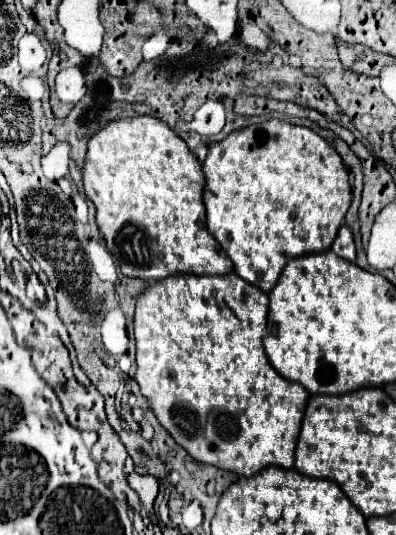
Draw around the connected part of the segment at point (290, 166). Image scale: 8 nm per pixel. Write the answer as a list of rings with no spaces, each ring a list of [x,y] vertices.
[[[268,120],[238,130],[214,144],[202,162],[206,174],[204,206],[206,226],[234,262],[234,270],[246,282],[270,292],[286,262],[302,254],[330,250],[352,202],[348,170],[338,152],[316,132],[282,120]]]

